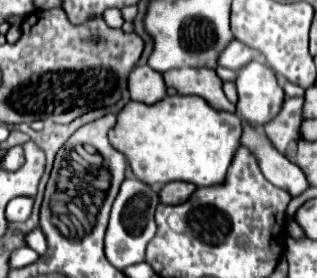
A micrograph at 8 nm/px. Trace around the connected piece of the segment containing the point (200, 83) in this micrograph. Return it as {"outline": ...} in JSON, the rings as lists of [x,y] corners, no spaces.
{"outline":[[[180,68],[164,72],[166,86],[178,90],[178,94],[194,94],[202,96],[216,110],[234,112],[234,104],[222,92],[222,80],[210,68]]]}

